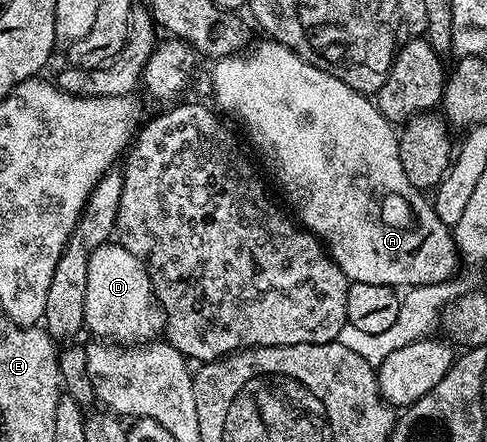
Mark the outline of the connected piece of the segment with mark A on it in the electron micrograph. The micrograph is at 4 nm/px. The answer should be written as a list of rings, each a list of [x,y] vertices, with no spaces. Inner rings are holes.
[[[262,39],[262,42],[256,45],[247,48],[245,52],[235,52],[233,57],[223,57],[213,62],[214,74],[210,77],[210,85],[214,88],[215,102],[213,101],[213,104],[223,114],[235,113],[238,116],[239,123],[246,128],[246,133],[250,136],[251,143],[258,148],[259,155],[274,168],[274,173],[278,176],[279,187],[286,192],[287,199],[294,204],[294,209],[298,212],[297,220],[324,243],[330,256],[340,267],[340,271],[344,271],[347,282],[359,281],[395,287],[413,287],[415,285],[439,285],[441,281],[451,280],[458,269],[458,261],[460,262],[453,232],[449,226],[439,220],[433,204],[427,198],[425,201],[422,198],[425,196],[419,195],[408,183],[404,175],[404,167],[400,163],[395,126],[386,120],[385,115],[378,110],[377,104],[367,94],[357,93],[355,89],[348,87],[348,83],[340,83],[340,79],[328,75],[328,71],[320,71],[312,67],[304,59],[300,59],[300,55],[296,55],[278,41]]]

